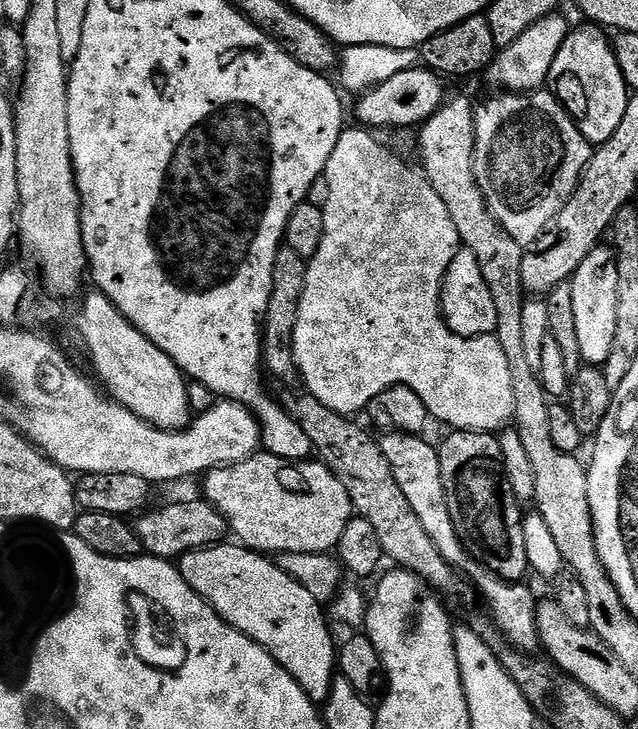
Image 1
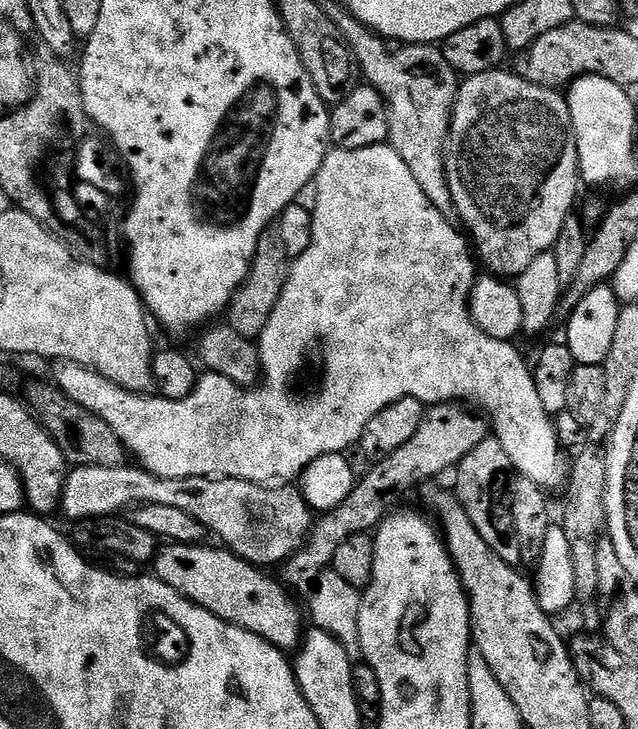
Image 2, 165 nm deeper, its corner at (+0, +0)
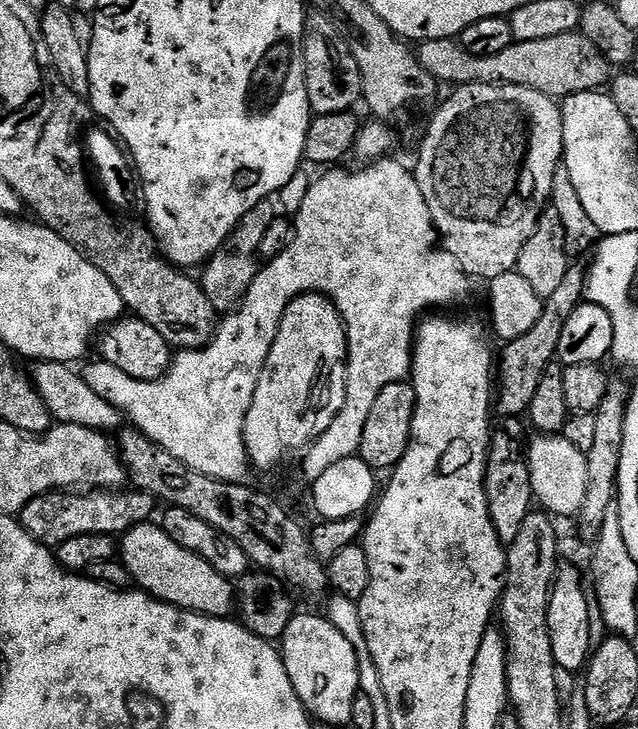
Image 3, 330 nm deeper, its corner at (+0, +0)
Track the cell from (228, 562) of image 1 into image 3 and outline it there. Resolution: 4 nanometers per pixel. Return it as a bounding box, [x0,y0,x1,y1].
[118,523,236,618]

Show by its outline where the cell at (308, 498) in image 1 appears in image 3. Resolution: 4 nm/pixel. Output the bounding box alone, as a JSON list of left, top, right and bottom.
[18,490,158,546]

